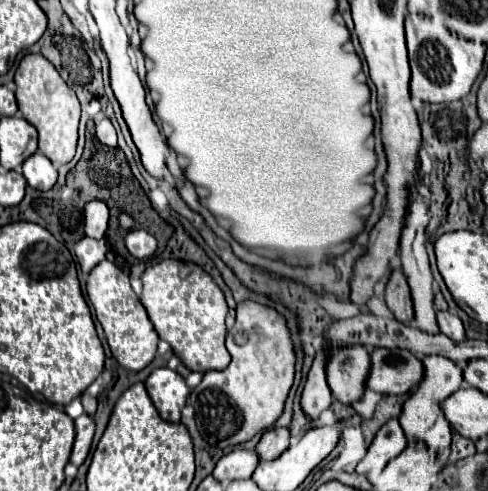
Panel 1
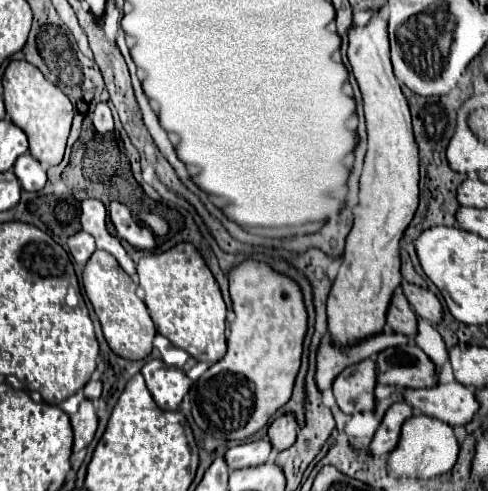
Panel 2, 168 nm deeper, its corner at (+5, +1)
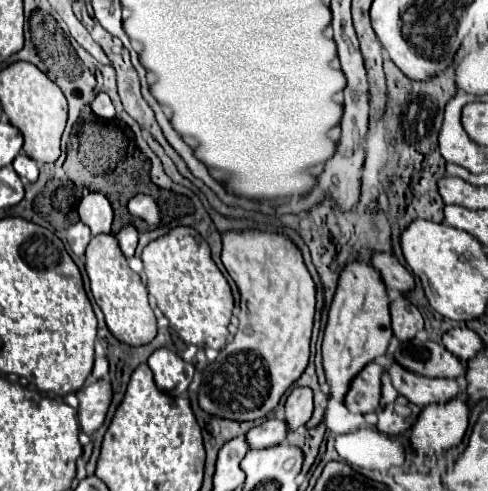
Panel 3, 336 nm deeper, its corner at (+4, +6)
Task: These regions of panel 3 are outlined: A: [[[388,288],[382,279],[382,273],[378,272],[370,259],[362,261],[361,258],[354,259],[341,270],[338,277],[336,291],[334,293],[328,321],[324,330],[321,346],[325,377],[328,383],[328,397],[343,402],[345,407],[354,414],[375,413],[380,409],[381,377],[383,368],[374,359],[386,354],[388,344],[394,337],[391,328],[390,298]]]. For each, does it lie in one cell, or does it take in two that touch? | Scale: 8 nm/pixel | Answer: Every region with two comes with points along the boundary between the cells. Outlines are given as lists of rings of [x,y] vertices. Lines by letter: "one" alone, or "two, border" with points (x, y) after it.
A: two, border (373, 361), (370, 361), (349, 382), (342, 401)

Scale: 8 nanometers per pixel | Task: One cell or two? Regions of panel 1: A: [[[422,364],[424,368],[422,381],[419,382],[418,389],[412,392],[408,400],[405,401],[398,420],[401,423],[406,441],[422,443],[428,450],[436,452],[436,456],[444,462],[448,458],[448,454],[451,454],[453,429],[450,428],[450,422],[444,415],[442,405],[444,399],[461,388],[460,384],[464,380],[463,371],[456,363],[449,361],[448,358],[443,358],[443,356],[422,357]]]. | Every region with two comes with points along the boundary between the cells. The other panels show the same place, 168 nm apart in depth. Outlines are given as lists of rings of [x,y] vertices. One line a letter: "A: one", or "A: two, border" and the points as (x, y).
A: one

